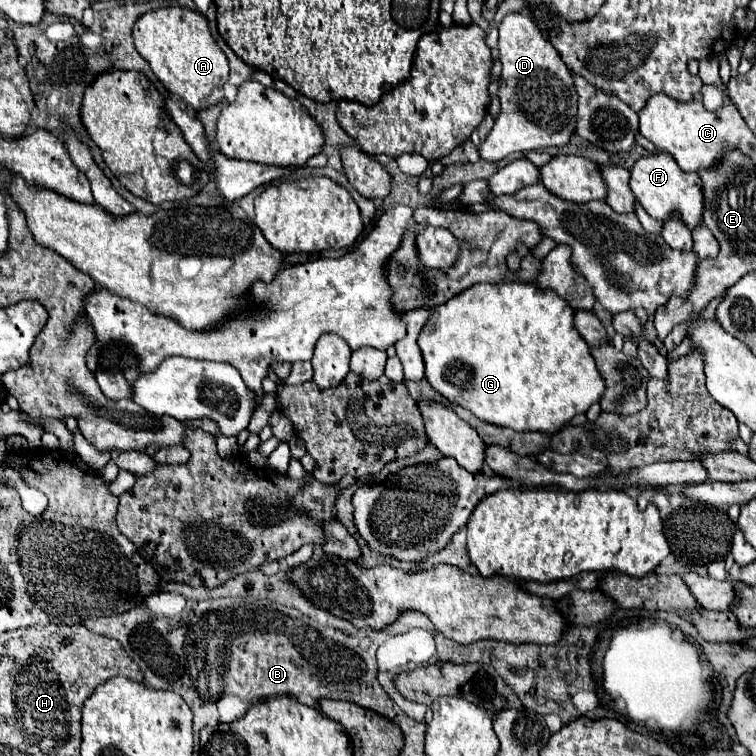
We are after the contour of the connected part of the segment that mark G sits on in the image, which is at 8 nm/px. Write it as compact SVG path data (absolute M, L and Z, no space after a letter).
M505 281L473 285L431 309L431 317L419 333L425 377L449 403L469 409L481 421L511 427L513 431L557 433L575 415L587 413L605 389L589 345L573 327L573 315L575 311L555 291L539 289L535 283Z

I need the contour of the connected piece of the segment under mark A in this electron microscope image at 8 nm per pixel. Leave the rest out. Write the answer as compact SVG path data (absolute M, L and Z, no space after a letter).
M163 7L141 15L133 27L139 55L151 65L157 79L171 95L181 97L195 111L219 105L229 79L229 61L209 31L205 15L185 7Z

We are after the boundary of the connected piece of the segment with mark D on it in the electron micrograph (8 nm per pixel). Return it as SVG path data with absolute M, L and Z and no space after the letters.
M529 11L509 13L499 23L499 59L503 73L499 81L501 115L479 147L483 159L499 163L513 153L539 151L543 147L563 147L575 133L577 93L573 75L561 61L547 37L531 21Z

